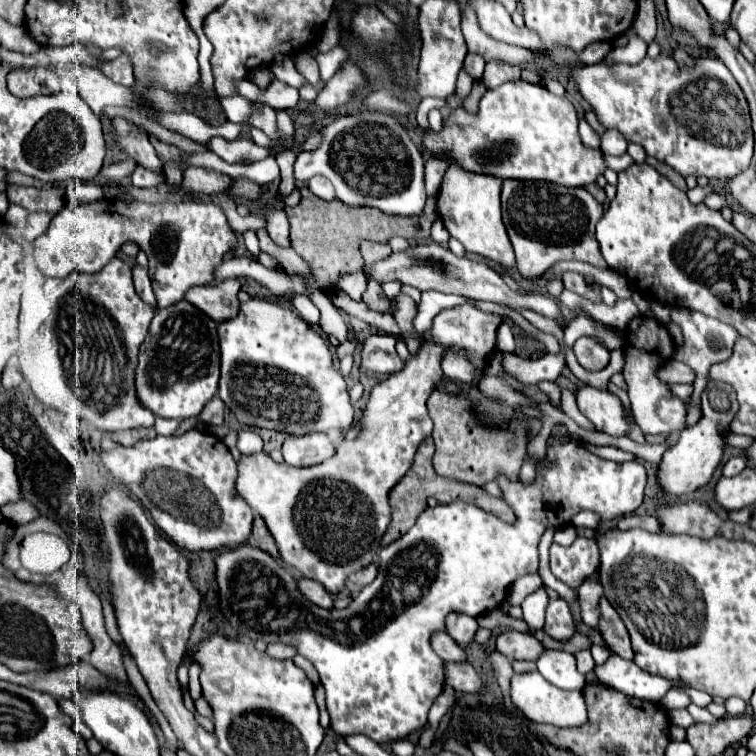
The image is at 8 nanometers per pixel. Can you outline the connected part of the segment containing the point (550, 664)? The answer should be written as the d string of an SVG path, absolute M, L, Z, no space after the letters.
M545 650L537 658L537 670L563 690L581 690L585 686L585 676L577 670L575 656L565 650Z

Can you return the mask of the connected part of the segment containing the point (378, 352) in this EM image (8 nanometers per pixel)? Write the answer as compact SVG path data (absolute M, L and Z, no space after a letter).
M371 334L361 348L359 372L373 374L393 374L403 368L403 360L395 352L395 336Z

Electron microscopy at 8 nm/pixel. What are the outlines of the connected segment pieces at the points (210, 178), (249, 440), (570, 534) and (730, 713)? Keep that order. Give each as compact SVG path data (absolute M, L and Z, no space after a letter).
M187 168L183 174L183 182L181 182L185 190L207 192L207 194L219 194L229 184L231 184L229 176L219 174L215 170L205 170L205 168Z
M239 430L237 432L237 448L241 454L255 454L263 450L263 440L253 430Z
M563 526L563 530L557 530L557 532L555 532L553 542L559 544L559 546L569 546L575 538L577 538L575 528L573 528L573 526Z
M730 697L725 701L726 715L728 717L742 716L746 710L746 703L737 697Z

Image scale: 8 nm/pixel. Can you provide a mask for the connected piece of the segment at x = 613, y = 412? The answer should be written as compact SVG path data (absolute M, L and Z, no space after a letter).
M593 386L579 388L575 396L581 414L593 422L597 431L615 438L627 436L631 424L619 396L611 394L609 390L599 390Z

